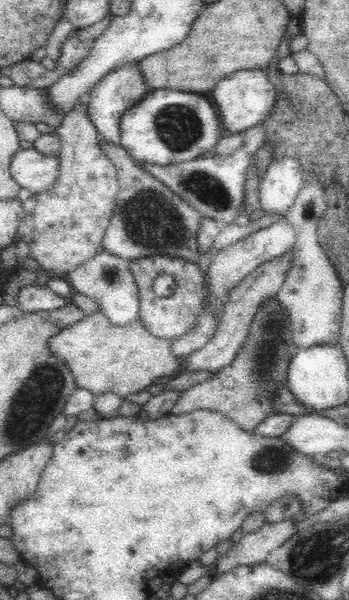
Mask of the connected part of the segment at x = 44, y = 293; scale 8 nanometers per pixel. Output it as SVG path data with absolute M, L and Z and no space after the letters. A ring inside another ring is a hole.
M24 285L18 291L16 306L20 312L52 311L60 309L69 302L69 298L53 293L47 285Z

